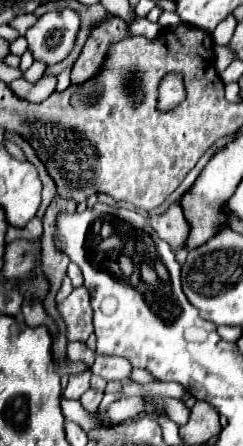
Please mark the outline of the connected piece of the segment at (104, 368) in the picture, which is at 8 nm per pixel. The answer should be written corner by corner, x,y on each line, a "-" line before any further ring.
96,356
96,362
94,362
94,374
106,378
106,380
128,380
130,382
130,372
132,372
132,366
122,360
122,358
116,358
116,356

